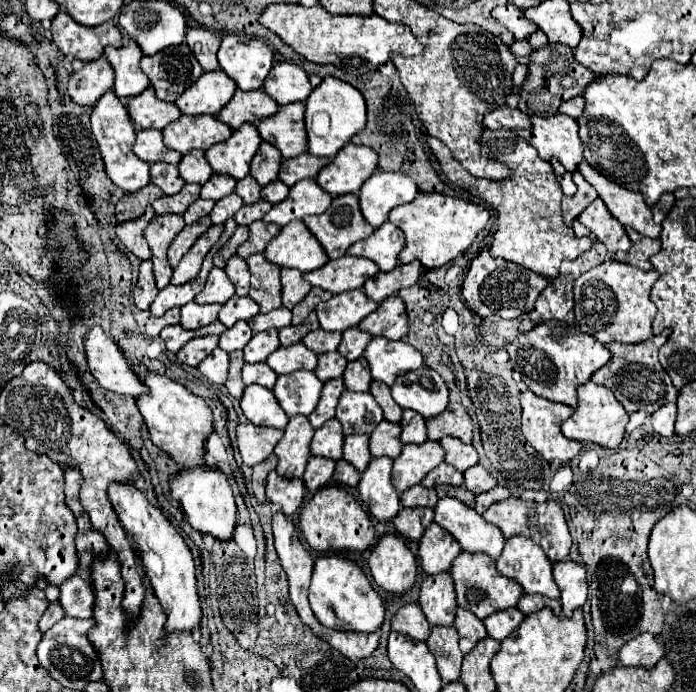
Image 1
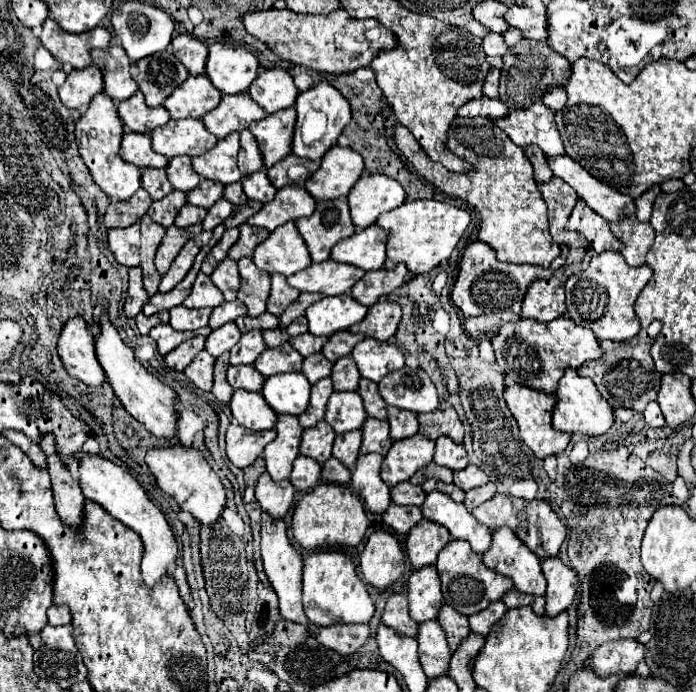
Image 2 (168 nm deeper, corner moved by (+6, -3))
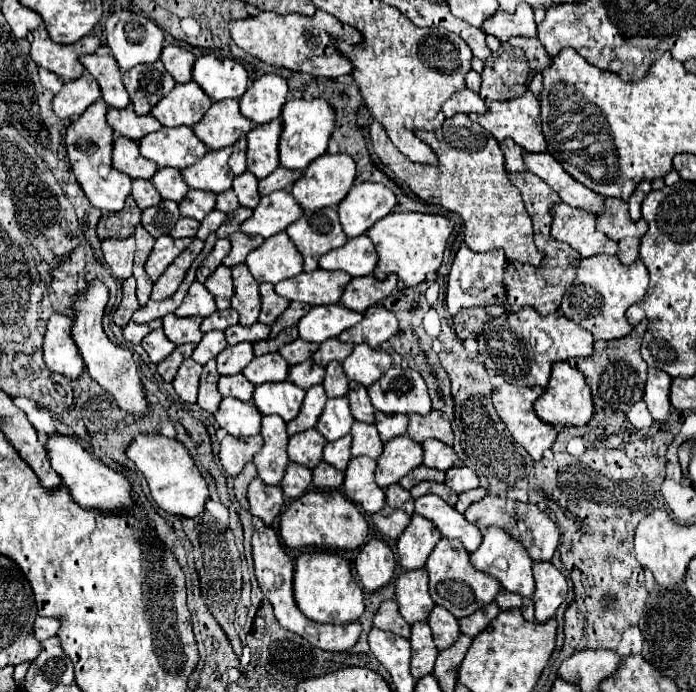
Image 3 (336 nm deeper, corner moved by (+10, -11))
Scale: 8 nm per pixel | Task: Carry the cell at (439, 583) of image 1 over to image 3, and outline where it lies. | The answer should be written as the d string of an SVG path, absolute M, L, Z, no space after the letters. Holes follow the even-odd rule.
M415 569L405 571L395 581L395 599L399 603L399 613L407 623L427 621L429 611L433 609L433 599L427 591L427 571Z

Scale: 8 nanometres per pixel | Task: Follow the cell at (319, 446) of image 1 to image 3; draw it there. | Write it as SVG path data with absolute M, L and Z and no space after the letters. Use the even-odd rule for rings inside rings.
M317 429L297 433L289 439L289 459L307 469L313 469L323 459L325 437Z

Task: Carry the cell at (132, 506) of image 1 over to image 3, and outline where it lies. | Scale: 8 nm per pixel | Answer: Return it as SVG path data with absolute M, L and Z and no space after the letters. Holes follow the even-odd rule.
M59 433L49 435L47 437L47 457L49 457L51 467L59 473L65 487L71 491L73 499L77 503L81 503L81 507L101 509L107 513L131 511L133 497L131 497L129 481L121 473L117 473L117 471L109 469L107 465L103 465L101 461L93 459L91 453L75 439L71 439L67 435L59 435Z

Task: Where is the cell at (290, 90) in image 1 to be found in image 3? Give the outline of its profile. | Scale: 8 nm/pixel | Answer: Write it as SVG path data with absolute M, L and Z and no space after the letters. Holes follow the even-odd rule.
M275 73L259 77L239 99L239 111L253 123L269 123L279 119L287 99L287 81Z

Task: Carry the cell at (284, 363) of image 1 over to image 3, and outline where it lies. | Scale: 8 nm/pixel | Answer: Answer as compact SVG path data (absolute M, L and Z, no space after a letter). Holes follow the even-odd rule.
M267 353L263 357L255 357L245 369L243 375L253 383L269 383L269 381L285 381L289 373L289 365L281 359L279 353Z

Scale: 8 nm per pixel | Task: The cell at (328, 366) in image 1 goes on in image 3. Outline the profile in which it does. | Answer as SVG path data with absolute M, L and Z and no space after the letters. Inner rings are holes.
M309 359L309 361L305 361L305 363L297 363L297 365L289 367L289 381L307 391L309 387L313 387L313 385L317 385L317 383L323 381L323 373L325 373L323 367L315 365L315 363Z

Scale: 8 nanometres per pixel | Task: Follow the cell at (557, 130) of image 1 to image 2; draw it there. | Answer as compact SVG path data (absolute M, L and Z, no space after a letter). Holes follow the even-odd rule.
M535 103L529 109L509 109L505 119L495 119L493 123L519 147L537 145L547 157L565 155L565 147L555 125L555 113L543 103Z

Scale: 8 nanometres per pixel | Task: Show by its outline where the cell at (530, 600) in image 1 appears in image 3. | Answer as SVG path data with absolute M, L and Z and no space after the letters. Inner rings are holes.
M501 589L501 591L497 593L495 601L497 601L497 605L499 605L501 609L513 609L513 607L519 609L519 607L521 607L521 595L511 593L511 591L505 591L505 589Z

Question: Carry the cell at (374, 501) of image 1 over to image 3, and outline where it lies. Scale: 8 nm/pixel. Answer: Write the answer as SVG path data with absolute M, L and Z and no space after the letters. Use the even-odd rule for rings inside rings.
M355 457L349 461L345 469L345 481L343 481L343 493L347 499L357 503L363 511L375 513L381 511L385 505L383 489L377 487L373 473L375 473L375 459L369 457Z

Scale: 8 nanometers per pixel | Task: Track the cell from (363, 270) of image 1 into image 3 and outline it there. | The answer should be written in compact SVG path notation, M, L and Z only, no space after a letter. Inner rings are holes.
M315 269L311 273L299 273L297 277L279 281L275 293L287 301L301 301L307 305L329 305L339 303L351 275L343 271Z

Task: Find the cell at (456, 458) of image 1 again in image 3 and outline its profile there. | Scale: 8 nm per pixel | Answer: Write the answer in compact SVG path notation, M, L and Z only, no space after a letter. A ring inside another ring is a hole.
M427 439L423 443L423 465L447 471L447 467L461 465L461 461L459 461L457 453L453 451L453 447L449 447L437 439Z

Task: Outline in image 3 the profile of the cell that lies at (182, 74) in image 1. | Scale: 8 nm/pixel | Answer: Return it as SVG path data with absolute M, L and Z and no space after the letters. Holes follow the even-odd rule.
M161 61L149 65L137 65L123 73L123 85L131 97L137 115L147 115L151 107L165 97L173 87L173 77L165 71Z

